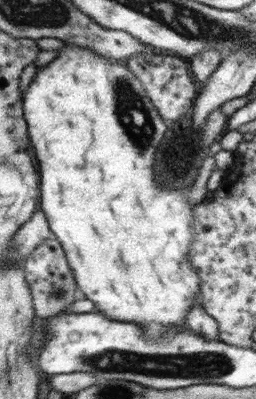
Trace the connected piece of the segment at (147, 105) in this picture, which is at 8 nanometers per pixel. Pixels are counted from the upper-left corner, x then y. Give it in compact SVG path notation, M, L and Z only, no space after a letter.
M65 42L58 49L59 55L43 66L31 80L26 92L22 93L23 115L28 129L31 152L35 158L40 180L39 208L44 211L53 236L64 249L66 260L71 265L74 278L81 293L95 303L99 312L115 321L133 322L144 327L146 334L153 339L160 338L167 330L187 330L184 319L188 311L200 301L200 279L190 264L190 243L194 242L193 207L188 193L191 188L162 189L155 184L153 175L153 155L167 133L168 123L152 104L141 80L125 64L119 64L99 55L87 47L79 47Z

